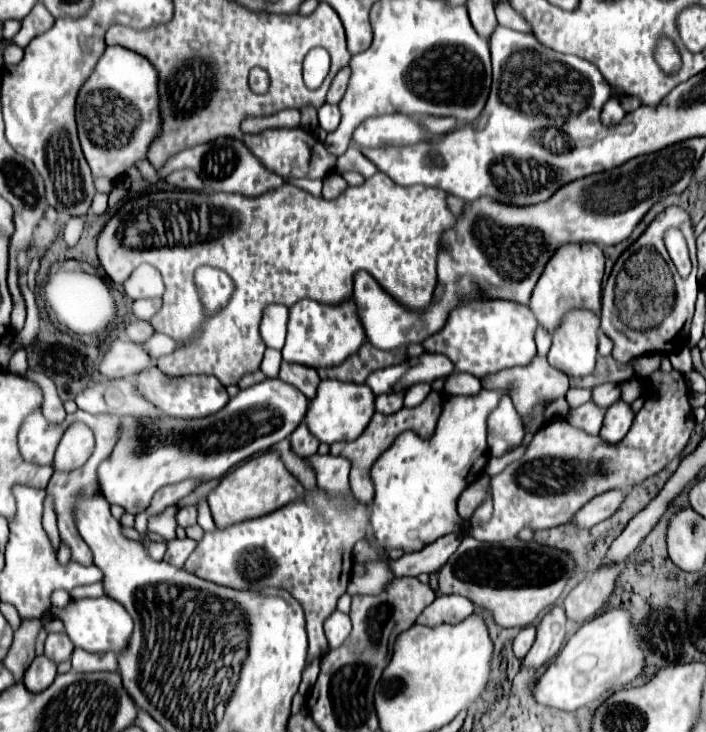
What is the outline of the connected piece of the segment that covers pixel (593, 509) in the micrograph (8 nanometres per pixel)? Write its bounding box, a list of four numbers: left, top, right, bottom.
[569,492,627,528]

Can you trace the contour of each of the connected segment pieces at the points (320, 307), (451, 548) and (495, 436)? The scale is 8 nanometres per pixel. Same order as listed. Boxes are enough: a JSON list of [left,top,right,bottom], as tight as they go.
[[283,298,367,368],[389,532,463,576],[487,396,525,456]]

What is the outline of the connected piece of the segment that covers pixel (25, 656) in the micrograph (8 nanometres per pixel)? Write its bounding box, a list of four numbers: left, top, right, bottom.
[3,618,43,682]

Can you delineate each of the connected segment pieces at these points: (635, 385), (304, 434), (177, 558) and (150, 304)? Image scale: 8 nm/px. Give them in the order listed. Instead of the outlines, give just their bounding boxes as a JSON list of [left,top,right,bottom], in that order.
[[619,378,643,404],[291,422,319,458],[165,538,197,568],[131,298,161,320]]

